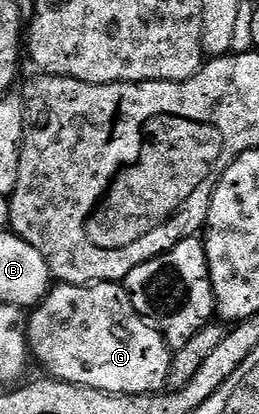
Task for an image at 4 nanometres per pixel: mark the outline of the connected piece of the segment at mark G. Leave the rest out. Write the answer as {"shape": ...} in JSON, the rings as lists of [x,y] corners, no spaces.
{"shape":[[[96,282],[90,286],[85,284],[56,283],[43,297],[42,302],[30,309],[27,316],[27,347],[30,355],[44,368],[46,375],[52,380],[64,380],[70,384],[80,384],[93,390],[101,390],[109,396],[146,396],[153,392],[161,392],[167,388],[167,379],[171,369],[173,349],[167,345],[167,339],[159,333],[159,329],[152,326],[144,316],[133,306],[131,296],[126,287],[119,282]]]}

